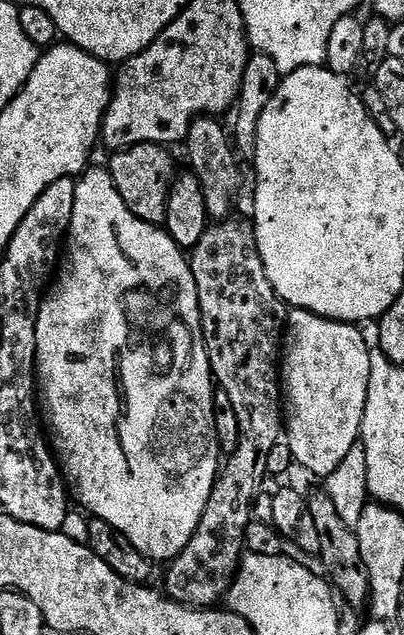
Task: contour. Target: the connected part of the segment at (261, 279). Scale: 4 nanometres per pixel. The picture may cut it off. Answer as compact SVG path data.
M222 219L207 224L200 243L196 243L188 260L190 270L196 279L198 302L202 316L202 337L206 340L206 354L210 360L210 371L221 392L232 399L236 419L240 427L238 445L225 458L217 481L212 487L212 495L204 507L204 515L196 527L190 541L173 561L169 562L166 573L165 592L174 601L191 607L214 607L225 598L234 574L244 556L246 529L249 527L254 509L254 500L262 489L262 480L267 480L268 451L279 444L284 433L283 390L280 388L280 342L284 337L288 306L278 298L260 259L258 240L253 224L249 220L234 221Z

